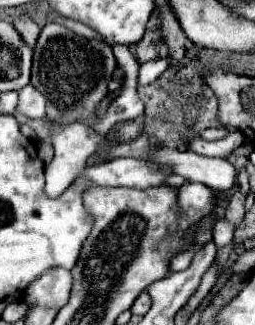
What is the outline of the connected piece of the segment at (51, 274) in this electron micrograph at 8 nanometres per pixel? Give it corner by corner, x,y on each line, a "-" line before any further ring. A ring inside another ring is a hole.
47,269
37,281
25,289
25,301
41,307
61,309
69,301
71,291
71,273
67,269

